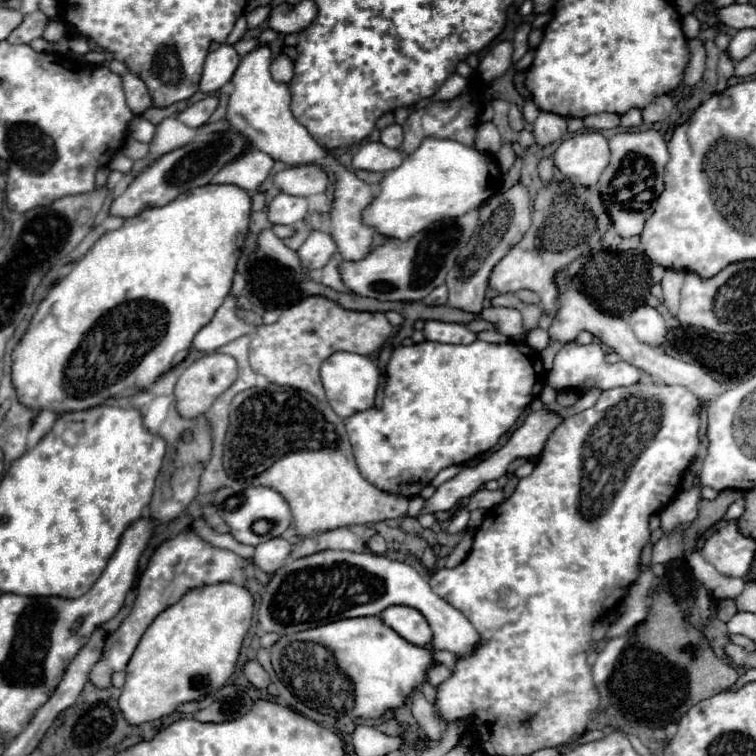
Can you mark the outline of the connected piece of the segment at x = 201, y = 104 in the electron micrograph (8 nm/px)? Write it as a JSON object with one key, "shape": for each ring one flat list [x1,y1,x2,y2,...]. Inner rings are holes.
{"shape":[[209,95,197,103,193,103,191,107,187,107,185,111,179,113,179,121,185,123,187,127,201,127,203,123,207,123,207,119,213,115,213,111,219,105,219,97,217,95]]}

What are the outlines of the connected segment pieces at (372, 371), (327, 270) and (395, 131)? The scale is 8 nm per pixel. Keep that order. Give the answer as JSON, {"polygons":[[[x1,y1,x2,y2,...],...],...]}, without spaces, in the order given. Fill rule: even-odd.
{"polygons":[[[339,351,339,353,333,353,329,359,323,361,321,381,323,381,323,387,325,387,327,403,333,407,333,411,341,417,349,417,357,411,365,411,365,409,373,407,377,387,379,387,379,369,365,355]],[[333,257,333,259,321,269,321,283,323,283,325,287,331,287,331,289,339,291,339,293,345,293,345,291,349,291,349,289,343,285,343,281,341,281,341,277,339,277,339,271,337,271,337,265,339,265,339,257]],[[395,123,395,125,387,127,387,129,383,129,381,131,381,143,387,145,389,149,399,149,401,143,403,143,403,129,401,129,401,125]]]}

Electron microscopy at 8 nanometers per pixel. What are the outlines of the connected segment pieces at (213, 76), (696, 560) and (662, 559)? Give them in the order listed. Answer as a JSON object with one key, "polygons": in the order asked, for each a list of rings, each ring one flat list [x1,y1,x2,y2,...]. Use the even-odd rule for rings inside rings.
{"polygons":[[[223,43,217,51,211,51,207,55,199,89,203,93,217,93,231,81,237,65,239,65,237,51,231,45]],[[699,553,686,555,686,561,694,571,696,579,699,579,709,589,709,593,715,599,735,599,745,589,745,581,743,579,733,579,733,577,719,575,709,563,701,561]],[[681,531,663,535,659,539,659,543,653,547,653,563,667,563,671,559,683,557,683,549,681,549]]]}

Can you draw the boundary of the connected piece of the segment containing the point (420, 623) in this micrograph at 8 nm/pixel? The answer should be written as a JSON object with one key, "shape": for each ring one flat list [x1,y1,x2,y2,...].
{"shape":[[405,605,387,607,381,613,381,619,409,643,425,647,433,641,433,633,427,619,413,607,405,607]]}

